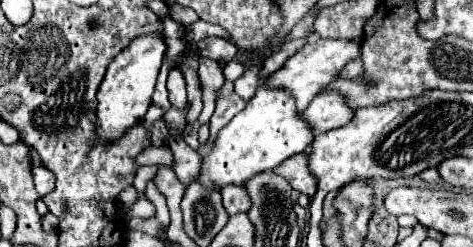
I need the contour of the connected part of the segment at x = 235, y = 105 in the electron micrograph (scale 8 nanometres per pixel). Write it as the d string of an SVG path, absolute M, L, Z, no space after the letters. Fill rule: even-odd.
M231 95L231 97L225 97L225 99L217 99L217 107L215 107L215 113L211 117L211 135L207 139L207 147L213 145L213 137L217 137L217 133L245 107L245 101L239 97L239 95Z

